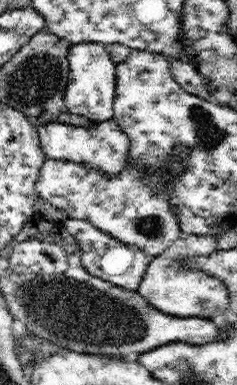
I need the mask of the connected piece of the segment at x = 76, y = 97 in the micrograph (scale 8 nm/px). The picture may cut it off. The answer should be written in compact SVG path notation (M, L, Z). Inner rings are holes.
M72 44L68 52L69 75L65 91L65 105L69 112L88 117L95 123L111 120L116 84L116 63L106 49L107 45Z

